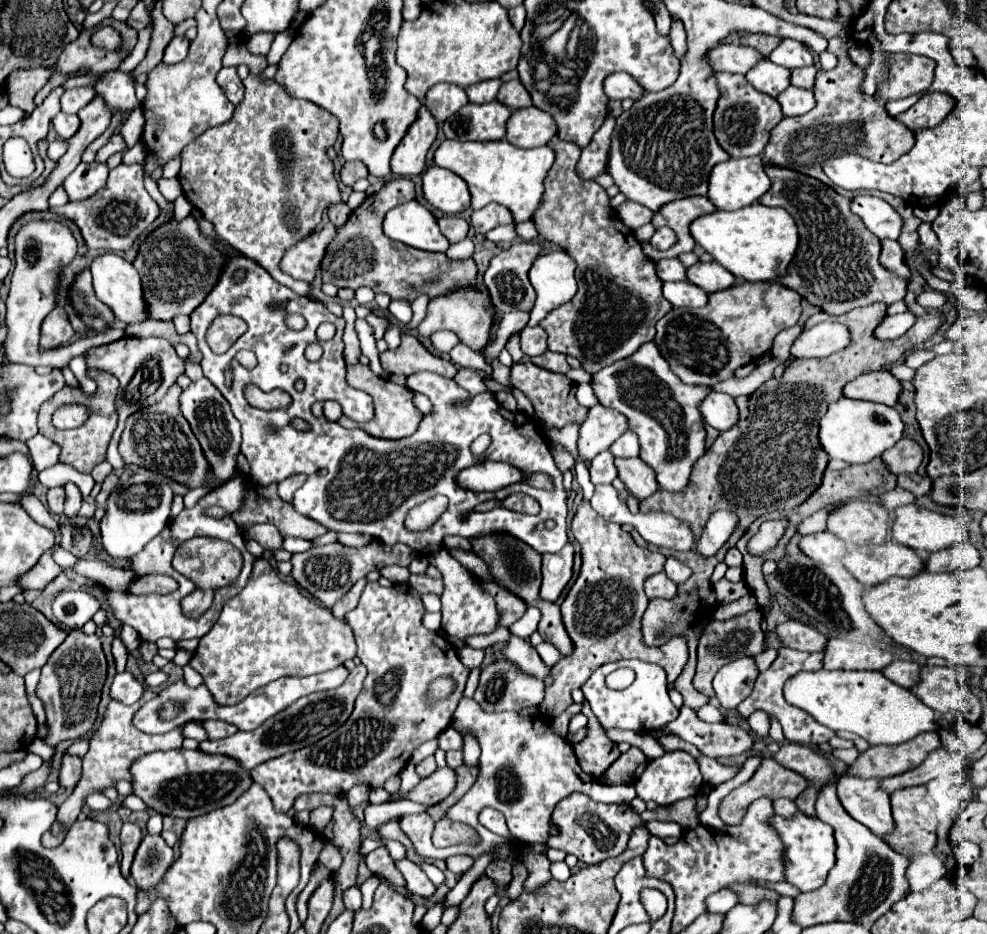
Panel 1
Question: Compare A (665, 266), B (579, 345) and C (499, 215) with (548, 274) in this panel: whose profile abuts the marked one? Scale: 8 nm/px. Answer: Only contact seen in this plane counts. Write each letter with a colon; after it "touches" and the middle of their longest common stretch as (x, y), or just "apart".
A: apart
B: touches (575, 280)
C: apart

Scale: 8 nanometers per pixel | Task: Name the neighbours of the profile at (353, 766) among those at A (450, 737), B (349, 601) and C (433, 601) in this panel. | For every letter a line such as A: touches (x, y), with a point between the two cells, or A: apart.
A: touches (442, 730)
B: touches (358, 602)
C: touches (422, 602)

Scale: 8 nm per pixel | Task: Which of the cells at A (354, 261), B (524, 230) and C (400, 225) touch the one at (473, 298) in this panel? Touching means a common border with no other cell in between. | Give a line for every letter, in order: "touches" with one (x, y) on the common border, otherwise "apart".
A: touches (457, 287)
B: apart
C: apart

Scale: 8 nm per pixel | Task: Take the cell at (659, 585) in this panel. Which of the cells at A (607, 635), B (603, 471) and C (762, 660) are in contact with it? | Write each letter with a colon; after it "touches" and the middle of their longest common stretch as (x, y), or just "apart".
A: touches (646, 580)
B: apart
C: apart

